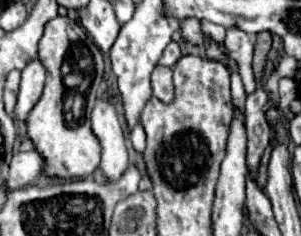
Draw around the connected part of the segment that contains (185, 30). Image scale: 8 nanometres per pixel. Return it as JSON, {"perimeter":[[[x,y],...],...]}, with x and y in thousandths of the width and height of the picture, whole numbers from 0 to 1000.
{"perimeter":[[[618,76],[618,85],[605,93],[605,153],[611,153],[611,169],[625,169],[631,186],[664,186],[664,178],[678,178],[678,144],[671,144],[671,127],[664,127],[664,85],[651,85],[651,76]]]}

